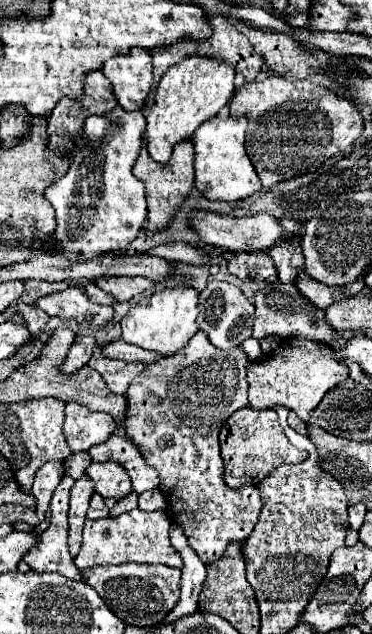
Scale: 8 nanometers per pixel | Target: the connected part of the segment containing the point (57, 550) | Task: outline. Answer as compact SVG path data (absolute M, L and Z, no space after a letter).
M65 475L57 485L51 499L49 527L39 535L33 549L27 551L23 561L33 571L55 571L69 579L81 581L79 569L73 565L73 559L67 551L67 509L69 509L69 489L75 479Z

